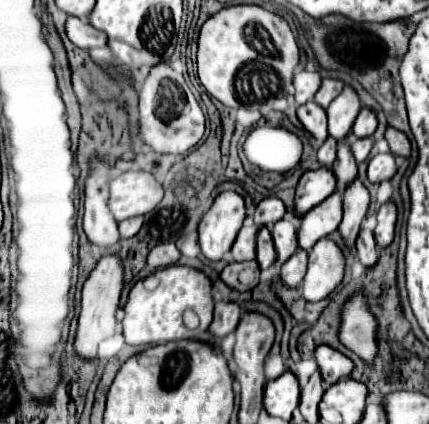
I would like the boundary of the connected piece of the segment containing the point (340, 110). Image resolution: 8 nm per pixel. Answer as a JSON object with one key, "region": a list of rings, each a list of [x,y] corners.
{"region":[[[344,87],[344,91],[328,105],[326,113],[328,113],[328,135],[334,137],[336,141],[342,141],[350,133],[352,123],[360,113],[356,93],[350,87]]]}

